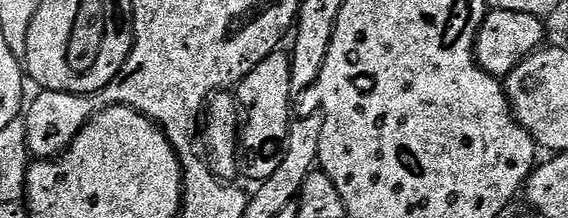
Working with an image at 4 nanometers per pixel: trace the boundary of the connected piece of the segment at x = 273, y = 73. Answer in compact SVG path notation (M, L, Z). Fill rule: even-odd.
M277 51L262 59L262 63L258 63L258 67L254 67L254 71L250 71L250 75L246 75L238 86L238 101L246 110L246 120L242 125L242 149L245 154L252 156L248 161L248 173L253 177L253 182L263 181L272 172L274 162L287 142L288 125L294 119L291 78L292 63L289 54Z

